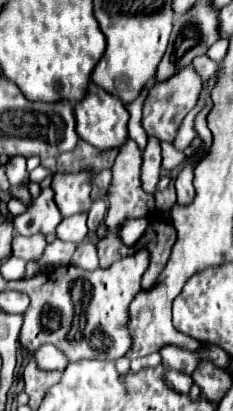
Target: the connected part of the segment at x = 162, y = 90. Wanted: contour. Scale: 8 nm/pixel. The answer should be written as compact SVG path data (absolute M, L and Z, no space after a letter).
M183 69L175 77L163 81L163 83L155 83L149 89L149 95L147 95L145 105L143 105L141 123L145 125L147 135L171 143L173 137L175 137L177 127L183 121L183 117L195 107L195 103L199 99L199 91L201 91L201 79L199 79L199 75L193 69Z

